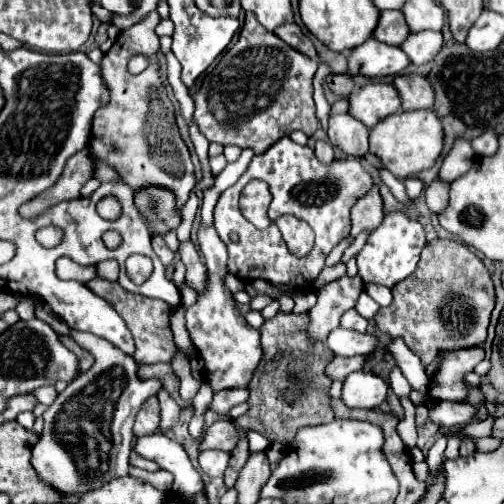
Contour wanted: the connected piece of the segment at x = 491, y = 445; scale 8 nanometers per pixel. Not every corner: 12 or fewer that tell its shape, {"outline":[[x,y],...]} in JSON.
{"outline":[[492,437],[471,438],[478,452],[493,451],[502,443]]}

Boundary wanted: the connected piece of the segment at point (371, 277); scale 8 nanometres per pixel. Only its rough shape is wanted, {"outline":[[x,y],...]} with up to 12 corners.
{"outline":[[386,216],[358,252],[366,284],[408,278],[426,244],[408,216]]}

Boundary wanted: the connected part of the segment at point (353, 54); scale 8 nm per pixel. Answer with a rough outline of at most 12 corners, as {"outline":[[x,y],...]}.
{"outline":[[368,38],[348,52],[350,76],[398,76],[410,66],[400,46]]}

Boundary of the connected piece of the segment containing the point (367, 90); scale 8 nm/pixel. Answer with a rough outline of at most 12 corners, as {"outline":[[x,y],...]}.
{"outline":[[368,82],[350,96],[350,114],[368,128],[396,114],[394,84]]}

